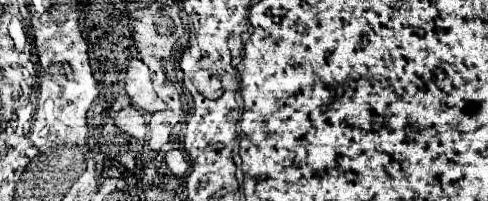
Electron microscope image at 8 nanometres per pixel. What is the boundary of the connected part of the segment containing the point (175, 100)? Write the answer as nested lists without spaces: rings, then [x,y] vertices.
[[[167,82],[167,104],[169,108],[163,112],[155,112],[151,116],[151,136],[149,136],[149,148],[161,150],[161,146],[169,140],[171,130],[177,122],[183,118],[183,104],[181,104],[181,90],[177,82]]]

